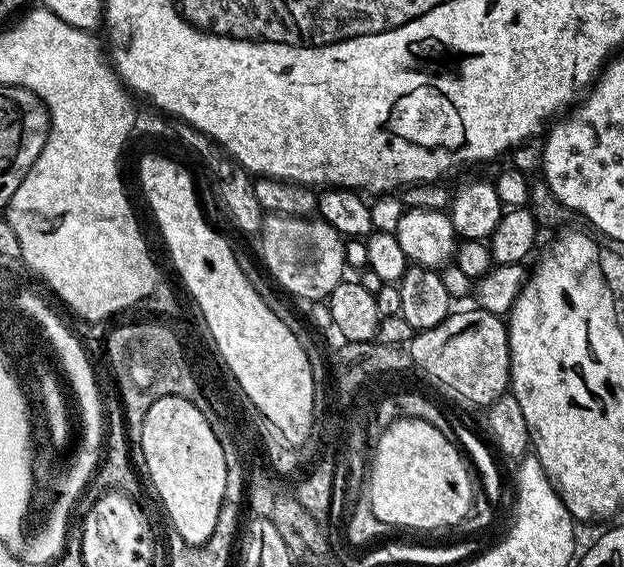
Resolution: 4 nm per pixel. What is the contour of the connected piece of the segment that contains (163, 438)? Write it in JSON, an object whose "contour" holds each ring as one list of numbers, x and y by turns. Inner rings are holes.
{"contour":[[157,399,145,411,137,449,143,452,143,465,178,540,188,547,204,546,213,535,221,503,229,491,225,465,229,453,213,431,208,414,189,403,189,399]]}

